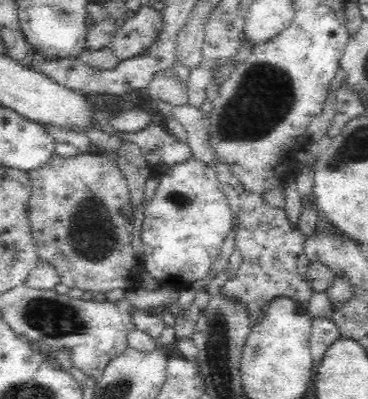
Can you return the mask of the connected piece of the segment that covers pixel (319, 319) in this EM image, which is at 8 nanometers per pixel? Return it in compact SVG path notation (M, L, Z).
M307 311L307 315L308 323L310 323L309 345L312 349L312 358L315 365L328 345L341 337L338 326L330 316L312 314L309 311Z

